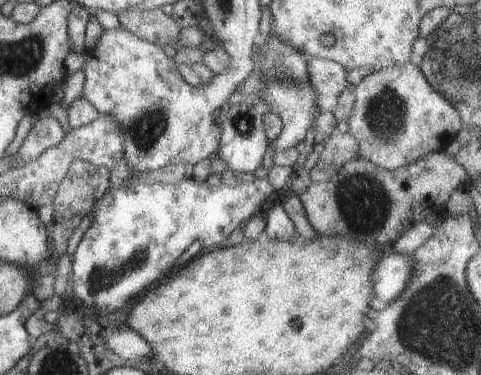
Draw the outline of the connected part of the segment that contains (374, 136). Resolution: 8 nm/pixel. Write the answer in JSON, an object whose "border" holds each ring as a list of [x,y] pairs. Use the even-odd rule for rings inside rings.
{"border":[[[410,61],[373,71],[350,90],[354,100],[346,133],[357,141],[358,156],[383,170],[391,172],[431,152],[443,151],[461,128],[455,107],[429,86],[420,67]]]}

